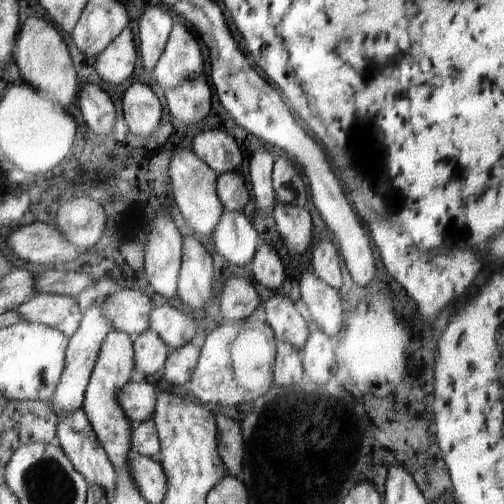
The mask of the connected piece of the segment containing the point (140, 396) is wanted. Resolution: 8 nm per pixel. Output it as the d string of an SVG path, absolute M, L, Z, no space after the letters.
M130 380L120 392L119 403L133 423L146 423L153 418L157 402L156 388L147 380Z

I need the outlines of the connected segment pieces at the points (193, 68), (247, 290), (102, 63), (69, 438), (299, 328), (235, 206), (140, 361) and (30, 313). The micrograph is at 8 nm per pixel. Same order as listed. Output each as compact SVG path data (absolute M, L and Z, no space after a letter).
M182 23L172 25L154 76L164 92L202 73L204 62L196 38Z
M244 278L226 280L220 294L220 312L228 322L242 322L250 318L260 304L260 296L254 286Z
M128 26L96 57L96 70L104 80L120 84L131 78L136 60L134 37Z
M83 408L75 410L65 417L57 416L56 436L63 451L67 453L71 463L84 476L88 484L101 486L106 494L116 486L117 476L114 467L108 460L106 451L101 447L100 441L93 433Z
M274 292L263 306L266 311L266 320L281 342L292 343L301 350L307 341L309 322L300 315L294 303L282 292Z
M226 171L217 176L217 193L226 211L243 211L250 200L240 171Z
M148 329L140 333L134 342L136 370L143 372L146 377L156 374L158 370L162 370L167 364L170 350L167 344L162 340L161 336L152 329Z
M36 292L27 303L16 308L28 323L42 323L65 334L75 334L82 322L82 310L75 298Z

